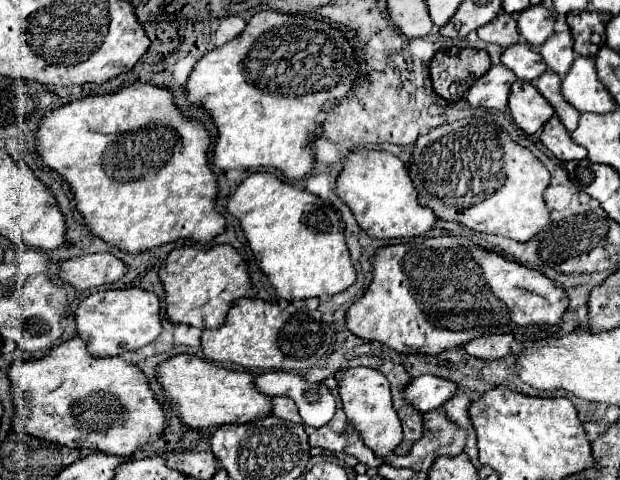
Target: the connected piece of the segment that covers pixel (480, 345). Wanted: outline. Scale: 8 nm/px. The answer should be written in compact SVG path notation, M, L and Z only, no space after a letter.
M513 335L477 337L465 345L465 351L471 357L483 359L483 361L495 361L495 359L503 359L511 353L511 341L513 341Z

